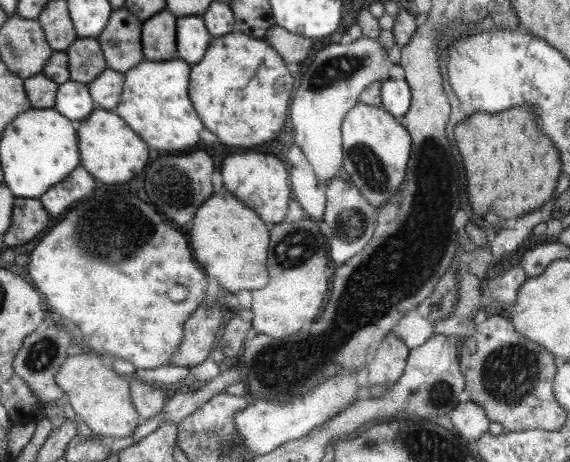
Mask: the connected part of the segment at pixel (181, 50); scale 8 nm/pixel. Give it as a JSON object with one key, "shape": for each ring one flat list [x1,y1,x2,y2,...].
{"shape":[[183,16,177,18,177,58,187,64,195,64,203,58,209,34,203,28,203,20,197,16]]}

